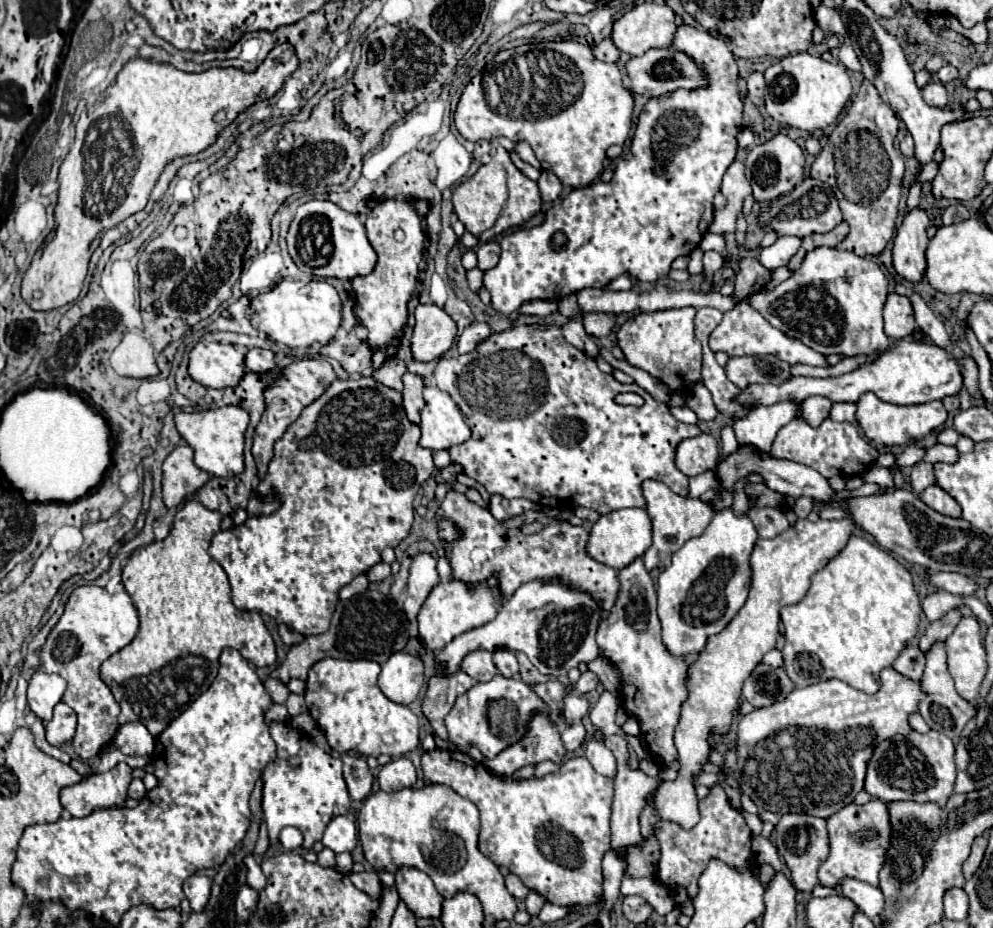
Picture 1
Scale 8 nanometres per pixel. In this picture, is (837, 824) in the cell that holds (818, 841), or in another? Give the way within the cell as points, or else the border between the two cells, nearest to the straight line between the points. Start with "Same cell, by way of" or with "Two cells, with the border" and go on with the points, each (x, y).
Two cells, with the border (819, 883), (817, 874), (820, 865), (822, 865), (822, 863), (828, 858), (828, 855), (830, 854), (827, 820)

